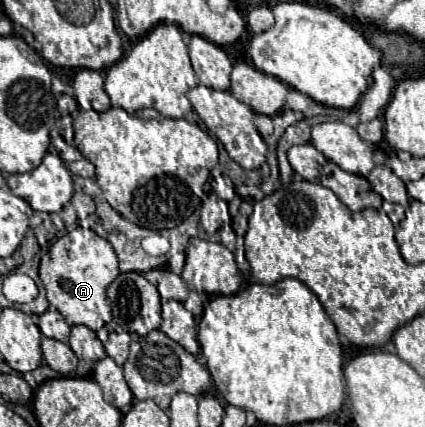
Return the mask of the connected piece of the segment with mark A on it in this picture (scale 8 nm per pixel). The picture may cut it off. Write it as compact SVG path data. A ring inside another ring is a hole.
M76 227L60 237L40 261L40 279L46 287L46 297L58 309L68 325L86 325L92 331L102 329L110 319L110 303L106 287L118 277L118 259L112 245L98 237L92 229Z

